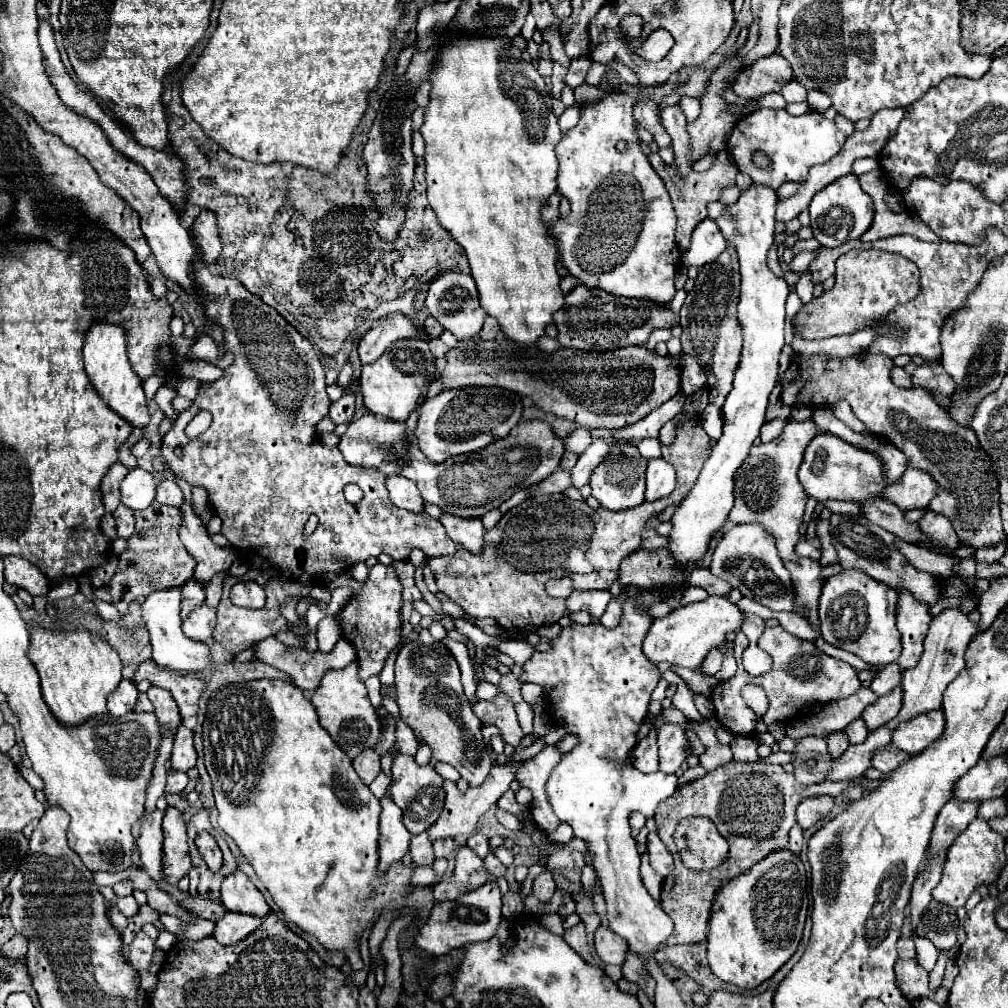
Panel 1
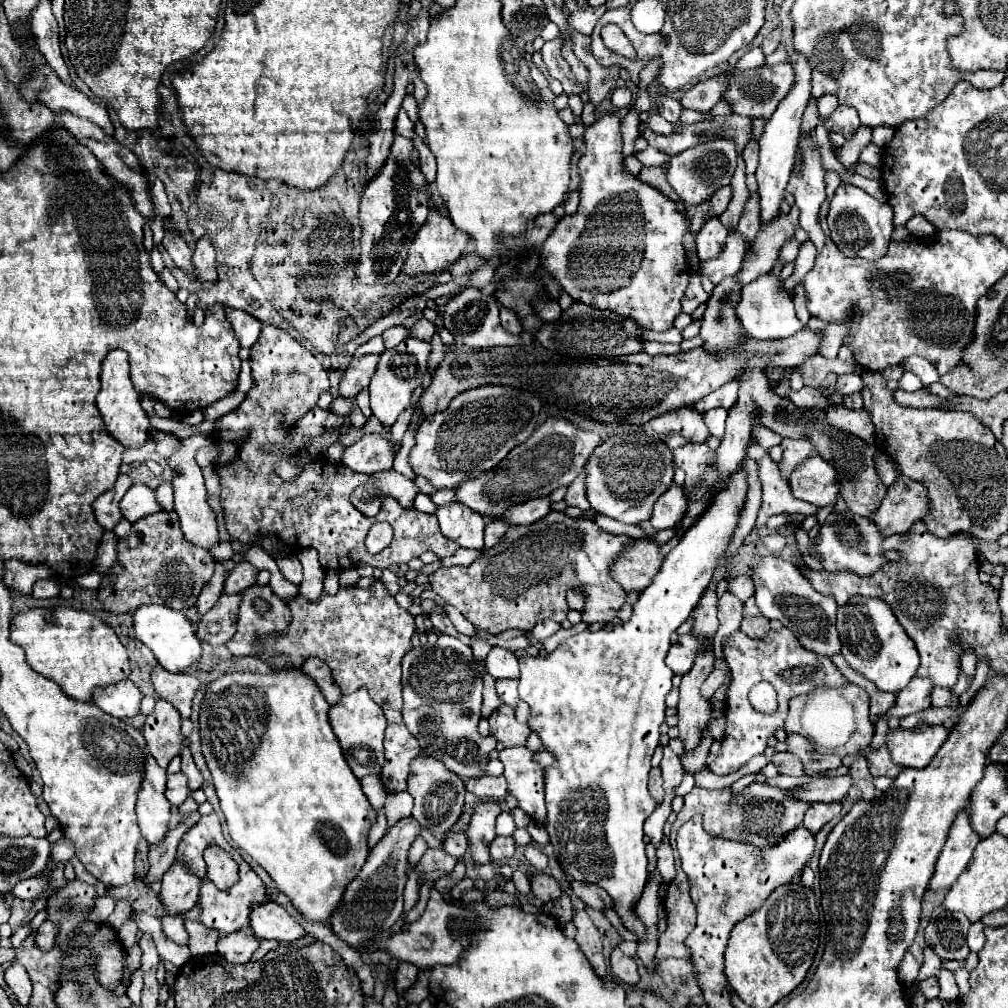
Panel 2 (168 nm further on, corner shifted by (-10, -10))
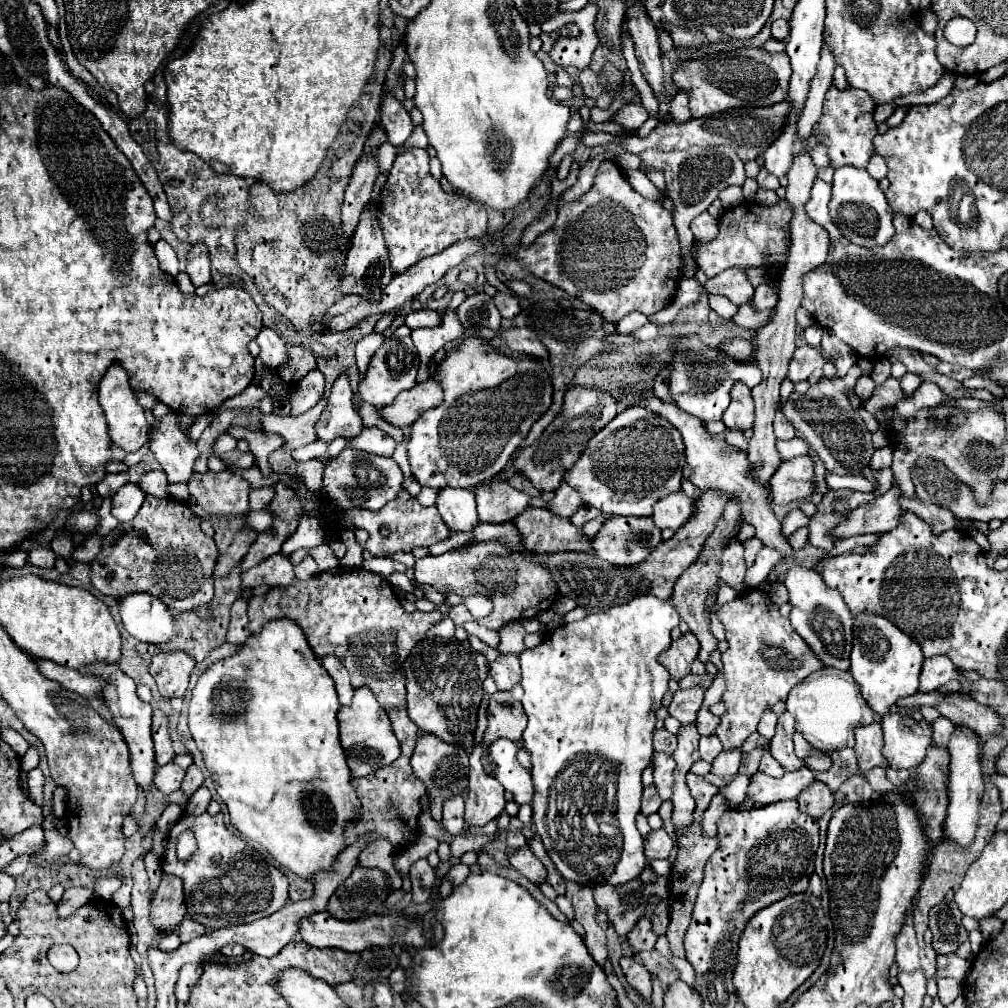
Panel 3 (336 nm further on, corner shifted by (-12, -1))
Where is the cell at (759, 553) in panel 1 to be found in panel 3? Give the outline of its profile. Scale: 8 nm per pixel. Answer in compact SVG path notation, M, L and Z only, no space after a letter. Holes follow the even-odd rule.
M791 566L785 572L785 588L789 592L791 608L791 626L795 632L815 650L817 658L825 666L833 666L839 670L849 670L849 654L853 640L853 614L847 610L841 594L831 590L815 570L805 566Z

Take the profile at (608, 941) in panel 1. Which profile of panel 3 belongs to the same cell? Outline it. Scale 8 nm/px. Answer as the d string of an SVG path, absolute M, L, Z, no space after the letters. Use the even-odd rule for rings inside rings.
M621 958L621 970L625 972L629 984L643 996L643 998L651 998L651 974L647 972L647 968L639 962L635 962L633 958Z

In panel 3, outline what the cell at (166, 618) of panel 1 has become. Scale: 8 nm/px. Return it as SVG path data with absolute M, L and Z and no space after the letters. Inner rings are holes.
M129 594L121 598L121 618L125 630L139 642L165 644L177 636L175 616L151 594Z

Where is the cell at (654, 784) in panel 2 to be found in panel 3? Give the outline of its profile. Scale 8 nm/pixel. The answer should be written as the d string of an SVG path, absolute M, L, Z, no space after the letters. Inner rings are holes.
M651 784L651 786L645 786L643 788L643 804L641 804L641 814L645 814L645 816L649 816L649 814L653 814L653 812L657 812L659 810L659 806L663 804L663 800L661 800L661 796L659 796L659 792L657 792L657 788Z

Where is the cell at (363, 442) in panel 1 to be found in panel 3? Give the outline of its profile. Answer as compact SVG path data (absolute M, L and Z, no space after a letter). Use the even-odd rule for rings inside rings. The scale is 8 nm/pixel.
M363 428L359 436L347 440L347 446L377 456L391 456L395 450L395 440L379 428Z

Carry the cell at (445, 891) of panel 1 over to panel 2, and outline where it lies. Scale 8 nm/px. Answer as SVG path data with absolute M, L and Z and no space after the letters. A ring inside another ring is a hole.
M483 801L475 807L467 825L467 841L473 859L483 865L489 861L489 843L495 839L495 819L503 813L499 801Z

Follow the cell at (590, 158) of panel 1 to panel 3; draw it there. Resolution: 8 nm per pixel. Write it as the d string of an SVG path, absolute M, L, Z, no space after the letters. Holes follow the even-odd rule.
M609 160L601 162L591 190L579 200L565 204L559 210L553 228L537 236L537 240L529 248L519 248L517 260L525 270L565 290L569 296L579 298L589 308L599 310L609 322L619 322L633 310L643 312L651 318L671 304L677 284L683 278L683 258L679 236L673 226L673 214L667 212L661 202L637 194L627 182L623 170Z

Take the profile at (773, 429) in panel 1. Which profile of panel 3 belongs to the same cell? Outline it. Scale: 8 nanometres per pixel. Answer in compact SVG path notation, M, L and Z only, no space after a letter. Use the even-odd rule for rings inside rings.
M793 438L793 440L787 440L787 442L785 440L777 440L777 452L779 452L781 460L791 460L795 456L807 454L809 446L801 438Z

